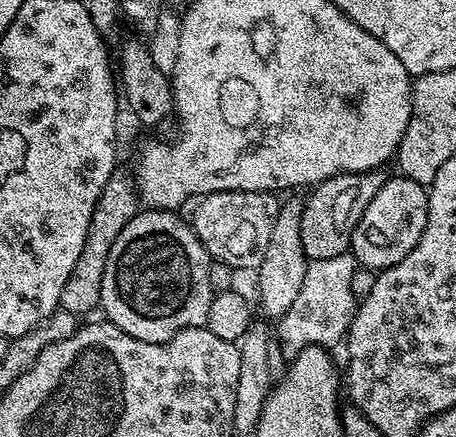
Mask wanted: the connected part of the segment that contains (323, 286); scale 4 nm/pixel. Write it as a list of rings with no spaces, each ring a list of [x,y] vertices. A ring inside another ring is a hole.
[[[352,252],[340,253],[332,259],[310,261],[307,275],[303,275],[303,287],[299,287],[299,295],[295,303],[287,307],[287,311],[275,325],[275,336],[279,349],[286,358],[292,359],[299,351],[312,345],[333,347],[336,341],[346,340],[349,325],[353,321],[355,302],[351,295],[351,277],[359,268]]]

